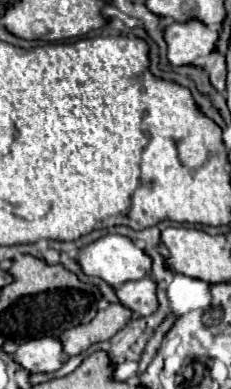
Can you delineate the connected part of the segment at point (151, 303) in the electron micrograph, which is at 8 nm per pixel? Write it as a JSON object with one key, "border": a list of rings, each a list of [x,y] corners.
{"border":[[[144,277],[140,281],[128,281],[114,289],[118,301],[130,309],[134,315],[152,315],[158,309],[156,301],[156,283],[150,277]]]}

